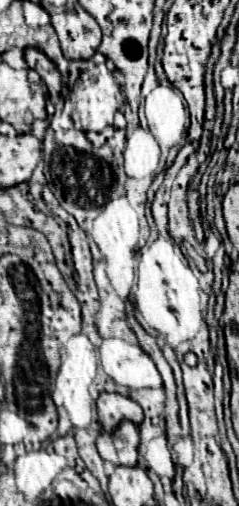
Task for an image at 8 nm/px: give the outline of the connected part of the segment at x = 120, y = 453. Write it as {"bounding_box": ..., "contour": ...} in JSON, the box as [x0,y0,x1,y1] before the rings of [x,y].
{"bounding_box":[96,420,138,466],"contour":[[[124,420],[112,432],[102,430],[96,438],[96,448],[106,462],[134,466],[138,460],[138,426]]]}

